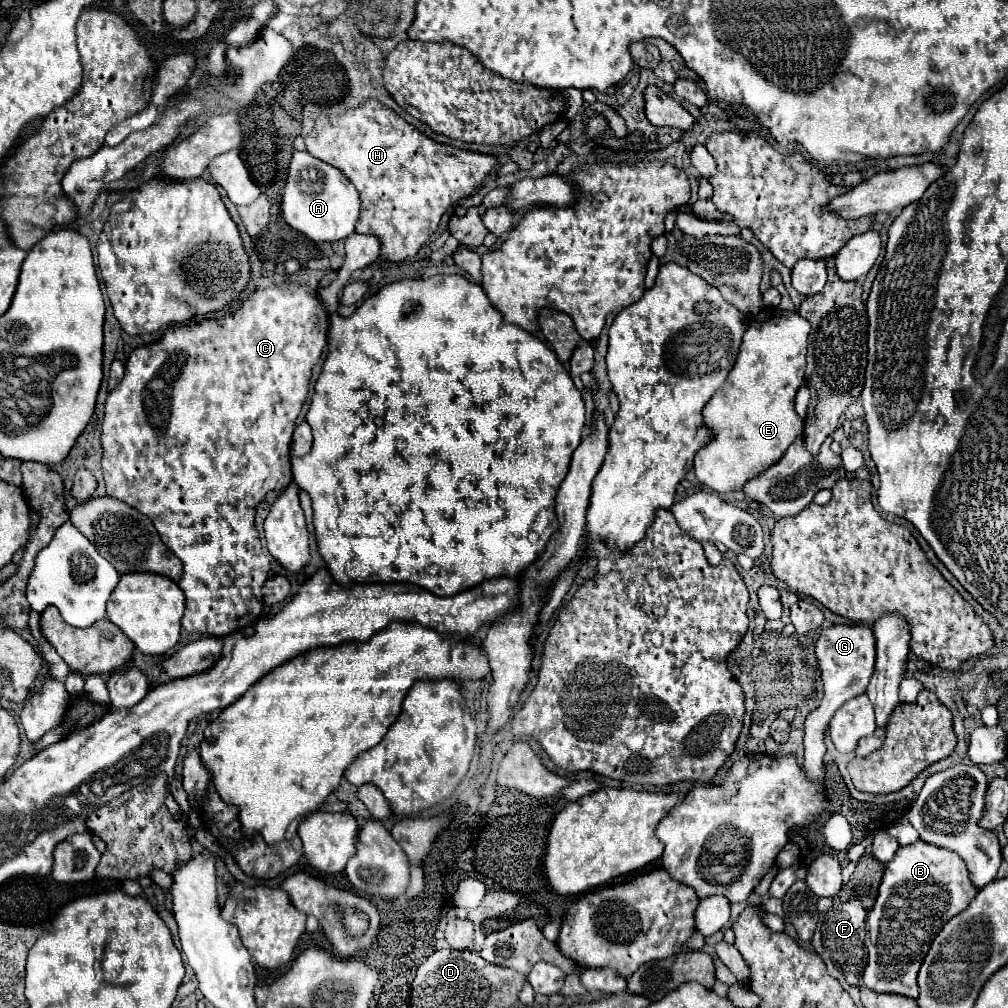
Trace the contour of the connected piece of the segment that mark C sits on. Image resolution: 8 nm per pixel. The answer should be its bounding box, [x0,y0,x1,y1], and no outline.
[101,284,329,636]

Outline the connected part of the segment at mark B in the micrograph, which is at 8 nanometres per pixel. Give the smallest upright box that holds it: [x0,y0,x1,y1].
[863,840,979,998]

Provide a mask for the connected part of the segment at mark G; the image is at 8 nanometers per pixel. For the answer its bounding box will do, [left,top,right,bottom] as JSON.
[803,624,875,784]

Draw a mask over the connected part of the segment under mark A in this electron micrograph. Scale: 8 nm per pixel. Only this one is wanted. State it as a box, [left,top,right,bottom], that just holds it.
[281,152,359,242]

